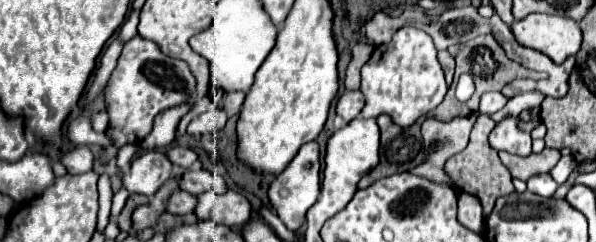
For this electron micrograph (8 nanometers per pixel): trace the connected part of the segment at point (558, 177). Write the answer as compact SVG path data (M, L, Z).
M562 154L560 162L550 170L550 176L552 176L558 184L562 184L562 182L566 182L568 174L570 174L574 168L576 168L576 160L572 158L572 154Z

